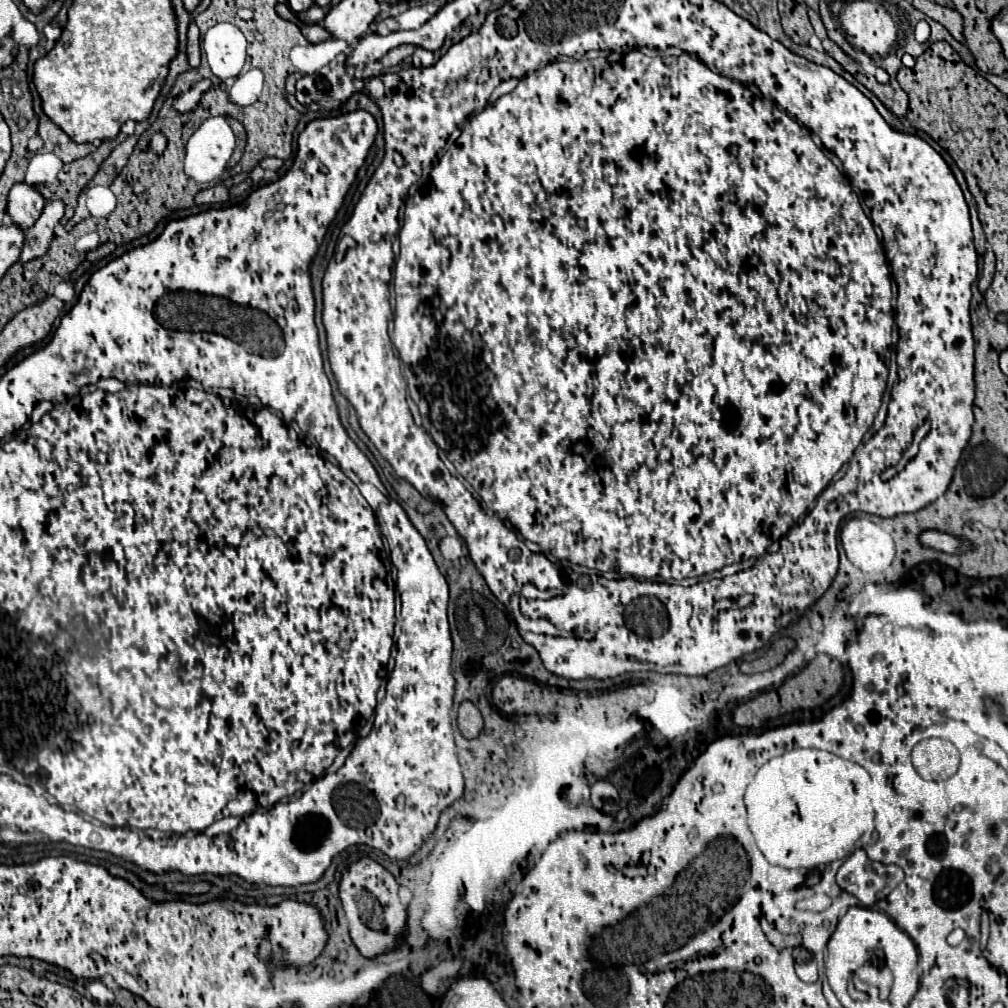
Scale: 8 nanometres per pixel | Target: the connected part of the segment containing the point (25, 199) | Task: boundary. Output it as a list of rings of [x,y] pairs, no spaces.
[[[16,183],[8,193],[6,213],[10,215],[14,225],[20,225],[20,229],[28,229],[40,217],[44,203],[46,201],[34,187],[26,183]]]

